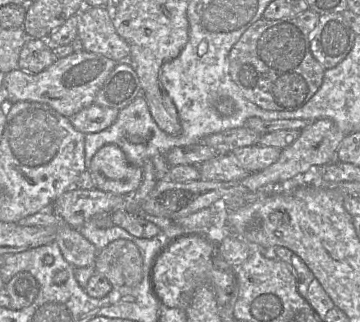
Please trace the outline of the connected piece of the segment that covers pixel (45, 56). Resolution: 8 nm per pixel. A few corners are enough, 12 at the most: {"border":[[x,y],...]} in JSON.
{"border":[[29,38],[18,68],[40,73],[56,59],[48,40]]}

